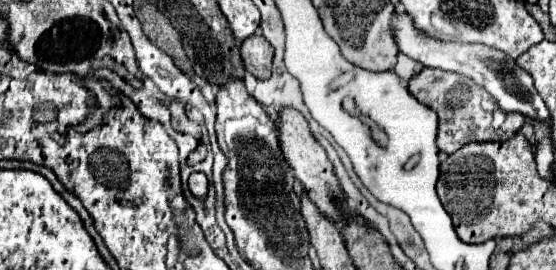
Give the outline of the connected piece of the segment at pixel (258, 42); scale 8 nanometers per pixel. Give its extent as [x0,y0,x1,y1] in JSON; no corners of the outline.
[240,34,274,80]

